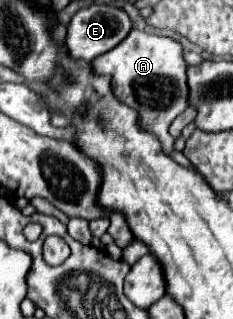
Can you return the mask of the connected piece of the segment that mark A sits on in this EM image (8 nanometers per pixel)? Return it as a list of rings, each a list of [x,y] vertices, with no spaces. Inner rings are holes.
[[[132,30],[122,44],[110,52],[92,60],[96,76],[112,78],[112,94],[126,106],[138,112],[138,124],[142,130],[156,134],[164,152],[178,164],[192,168],[188,158],[174,148],[174,138],[168,134],[170,122],[188,108],[188,86],[186,86],[186,62],[182,58],[182,46],[168,36],[156,36],[142,30]]]

